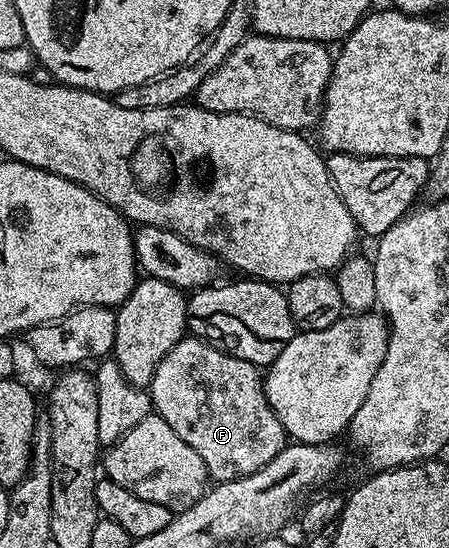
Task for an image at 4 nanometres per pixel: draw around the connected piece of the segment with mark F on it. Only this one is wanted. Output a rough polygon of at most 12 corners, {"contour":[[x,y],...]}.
{"contour":[[183,336],[153,413],[215,483],[288,445],[263,371]]}

